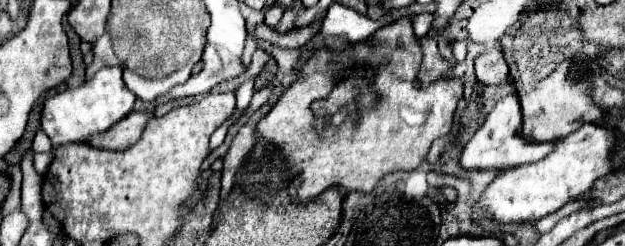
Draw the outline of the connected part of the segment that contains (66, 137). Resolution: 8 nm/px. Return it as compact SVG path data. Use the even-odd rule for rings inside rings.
M102 67L90 81L76 89L66 89L46 99L42 109L42 129L52 139L52 145L60 143L86 143L92 135L108 131L114 123L132 113L136 103L136 95L126 87L122 79L122 69Z

